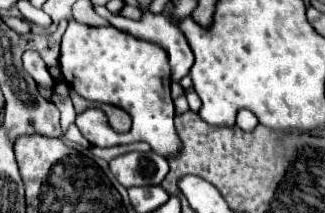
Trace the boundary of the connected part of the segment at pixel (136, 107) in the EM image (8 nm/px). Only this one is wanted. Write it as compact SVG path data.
M70 21L60 43L60 71L64 81L82 97L92 103L108 103L124 109L132 117L132 129L122 135L118 135L111 127L100 109L88 109L82 115L76 117L76 127L80 133L94 146L114 147L114 145L126 145L134 141L146 141L154 153L162 157L176 157L182 149L182 141L174 129L174 103L170 97L170 65L166 51L152 43L138 37L132 37L130 33L124 33L112 25L108 27L90 27L80 21Z

